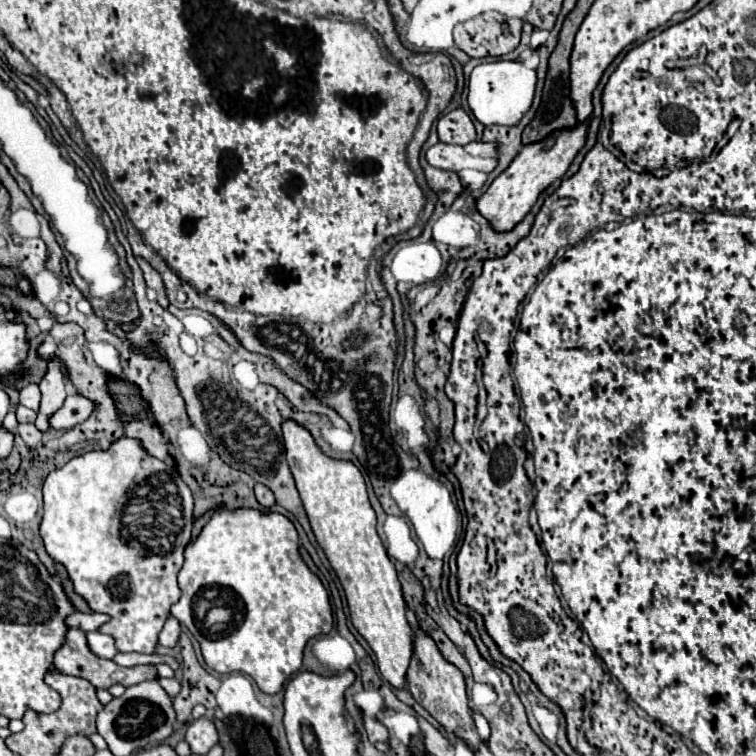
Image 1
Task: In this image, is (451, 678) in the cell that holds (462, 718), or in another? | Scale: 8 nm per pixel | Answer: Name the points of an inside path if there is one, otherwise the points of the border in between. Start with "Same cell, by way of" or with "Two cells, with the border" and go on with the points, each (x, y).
Same cell, by way of (449, 691)

